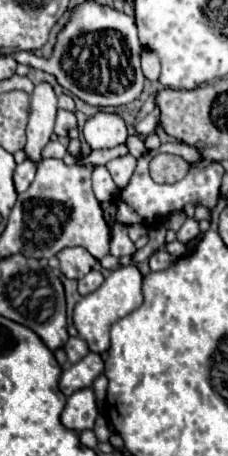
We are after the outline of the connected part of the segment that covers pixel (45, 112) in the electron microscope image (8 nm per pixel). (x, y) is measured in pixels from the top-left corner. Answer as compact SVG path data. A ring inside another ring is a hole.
M38 84L34 88L34 92L30 94L30 120L28 120L28 128L26 128L28 142L24 146L24 152L26 152L28 160L34 162L34 164L38 164L42 160L42 150L50 142L50 136L52 136L52 130L54 130L54 118L56 118L56 110L58 110L56 102L58 102L58 98L56 98L50 84Z

